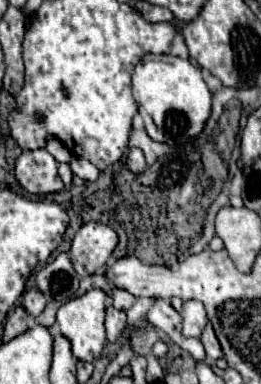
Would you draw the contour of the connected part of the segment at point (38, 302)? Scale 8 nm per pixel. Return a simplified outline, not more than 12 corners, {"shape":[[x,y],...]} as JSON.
{"shape":[[38,289],[26,291],[22,305],[38,317],[46,307],[46,299]]}

